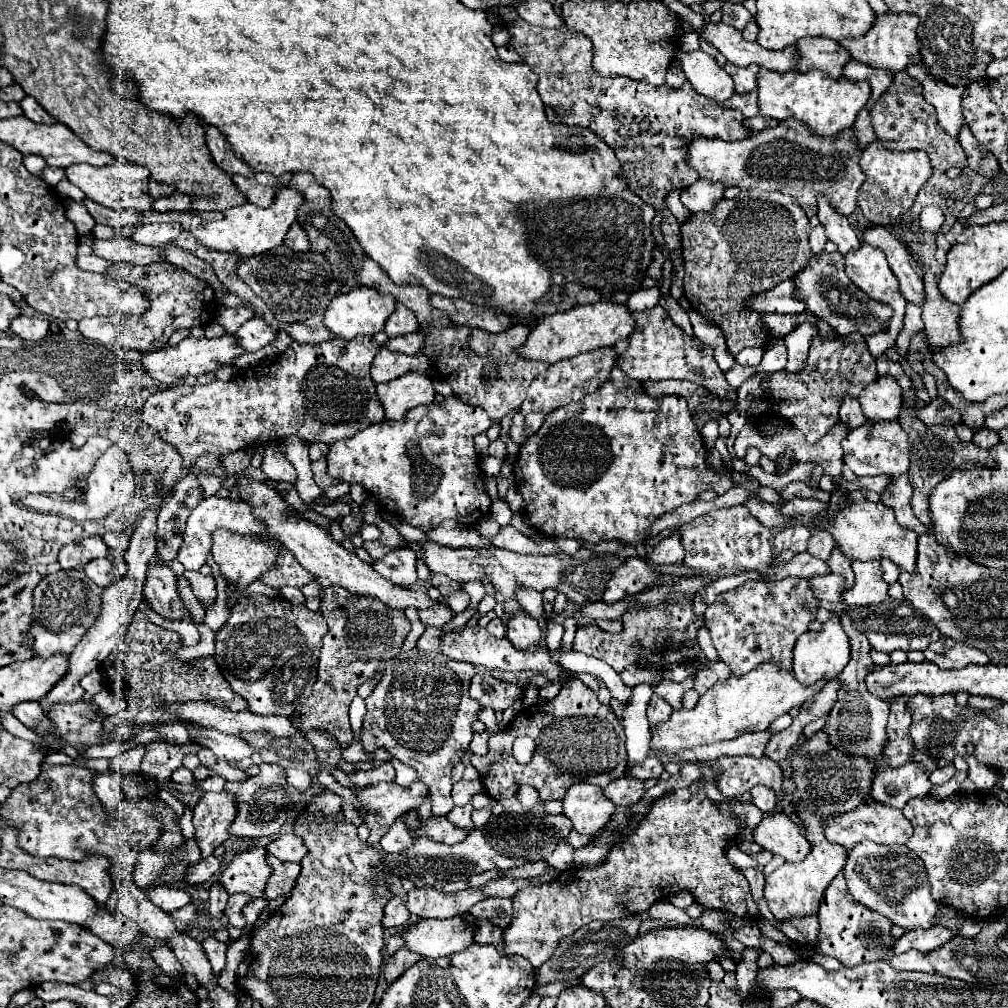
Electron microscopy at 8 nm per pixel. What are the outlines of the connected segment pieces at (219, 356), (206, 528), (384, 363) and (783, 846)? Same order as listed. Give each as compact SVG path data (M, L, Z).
M223 335L223 337L217 337L217 339L193 339L193 337L187 337L179 345L143 353L143 367L147 369L147 373L153 379L157 379L161 383L167 383L167 385L177 385L187 377L201 377L201 375L213 373L213 371L217 371L221 367L227 367L227 365L233 363L233 359L237 359L243 353L245 351L237 345L235 335Z
M213 495L213 497L203 499L187 519L187 529L185 529L183 543L181 543L181 549L177 555L177 559L185 565L185 569L199 571L199 567L207 561L207 557L211 555L215 529L233 531L233 533L241 533L247 537L251 535L251 537L263 539L265 543L271 543L271 545L277 543L277 541L273 541L273 537L269 537L269 533L265 533L265 525L261 525L261 521L257 521L257 517L253 517L253 507L245 499L225 499L225 497Z
M381 347L371 365L371 379L375 383L387 383L409 371L427 373L429 367L431 367L431 363L423 353L403 355L403 353L393 353L393 351Z
M785 813L765 817L753 831L753 837L755 843L759 843L763 849L793 863L803 861L811 849L799 827Z

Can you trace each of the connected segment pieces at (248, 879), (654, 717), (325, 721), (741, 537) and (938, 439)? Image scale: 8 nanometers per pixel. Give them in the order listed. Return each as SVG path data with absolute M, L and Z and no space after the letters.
M261 845L247 847L219 875L219 883L225 887L229 895L249 893L253 897L261 897L271 877L271 869L265 861L265 855L267 851Z
M653 695L653 697L651 697L651 701L649 701L649 707L647 707L647 717L649 717L649 723L651 723L651 725L657 725L659 721L669 719L671 711L673 711L673 709L671 709L671 705L669 705L663 697Z
M331 585L321 593L321 611L327 619L329 633L325 635L319 653L313 695L303 701L289 719L301 729L301 733L313 729L325 729L333 733L333 737L337 737L337 747L343 749L353 743L353 731L347 713L349 703L357 695L357 687L373 677L373 673L383 665L383 659L391 659L399 653L411 623L399 609L389 609L373 597L355 597L349 591Z
M743 505L701 515L695 521L685 523L679 529L679 533L681 533L681 543L685 547L683 563L695 569L693 573L719 577L729 571L761 571L767 575L767 579L777 581L785 577L807 577L809 579L809 577L825 575L831 571L827 561L821 561L819 557L813 557L807 551L801 555L795 555L793 561L785 565L775 565L771 557L771 541L769 541L771 531L765 529L765 525L761 525Z
M901 409L899 413L899 423L905 429L905 433L909 435L909 447L911 447L911 467L907 471L909 481L913 485L913 513L919 517L921 523L931 525L931 517L929 517L929 493L935 489L937 483L941 483L945 477L949 477L949 473L963 469L969 463L975 465L993 465L993 461L989 461L989 451L977 447L973 441L961 441L955 433L955 427L949 425L938 425L927 427L925 423L921 423L919 419L913 417L913 409Z

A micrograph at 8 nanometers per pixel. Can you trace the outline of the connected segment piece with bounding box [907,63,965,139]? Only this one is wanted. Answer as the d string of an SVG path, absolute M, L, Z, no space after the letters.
M921 63L909 65L907 73L923 83L925 99L937 109L937 121L939 121L941 129L945 129L945 133L949 133L951 137L957 139L957 133L963 125L961 101L965 97L965 87L953 87L953 85L947 85L935 77L931 77L929 73L925 73Z

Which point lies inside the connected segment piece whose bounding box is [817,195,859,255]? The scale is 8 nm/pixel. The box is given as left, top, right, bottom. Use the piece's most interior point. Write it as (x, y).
(839, 230)

